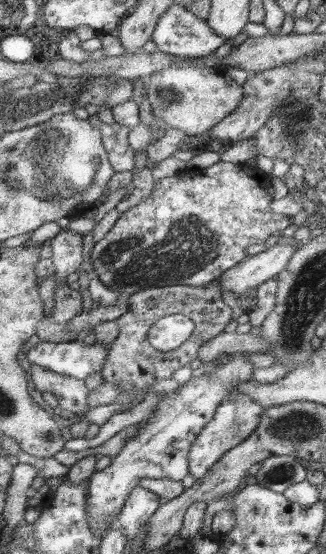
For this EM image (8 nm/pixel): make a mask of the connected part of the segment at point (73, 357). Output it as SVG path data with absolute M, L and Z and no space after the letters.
M42 341L25 354L29 364L37 364L51 372L85 381L103 370L109 349L103 344L85 346L77 342L51 343Z

